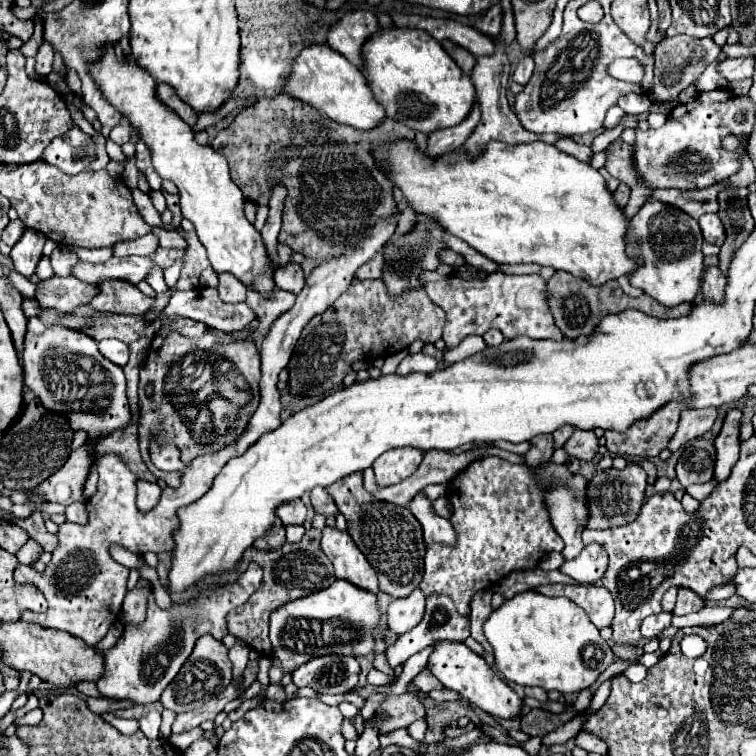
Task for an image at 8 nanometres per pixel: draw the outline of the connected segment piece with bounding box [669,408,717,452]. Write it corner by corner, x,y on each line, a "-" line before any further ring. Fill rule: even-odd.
705,408
705,410
681,410
681,420
675,436
669,442
669,450
677,452
683,444
687,444
693,438
703,436
707,430
711,430
713,422
717,418
717,408

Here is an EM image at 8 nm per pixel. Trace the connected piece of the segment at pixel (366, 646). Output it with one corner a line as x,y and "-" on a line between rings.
335,580
329,588
301,600
291,600
289,604
277,608
273,616
269,616
269,638
273,644
271,660
285,674
291,674
295,668
317,656
369,654
373,652
375,640
371,638
371,634
377,628
377,622
377,596
353,586
347,580

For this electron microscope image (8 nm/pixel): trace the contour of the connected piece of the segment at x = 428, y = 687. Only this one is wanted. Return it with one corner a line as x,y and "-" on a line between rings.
428,669
423,670
415,677
414,684
427,694
434,689
444,689
444,686
442,686
441,682
439,682
439,680
437,680
437,678
435,678
435,676
433,676

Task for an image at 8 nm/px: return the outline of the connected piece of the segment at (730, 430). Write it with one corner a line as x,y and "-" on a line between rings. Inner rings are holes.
731,410
723,422
719,436
715,438
717,448
717,464
715,464
715,480
727,480
733,464
739,460
739,426
741,426
741,410

